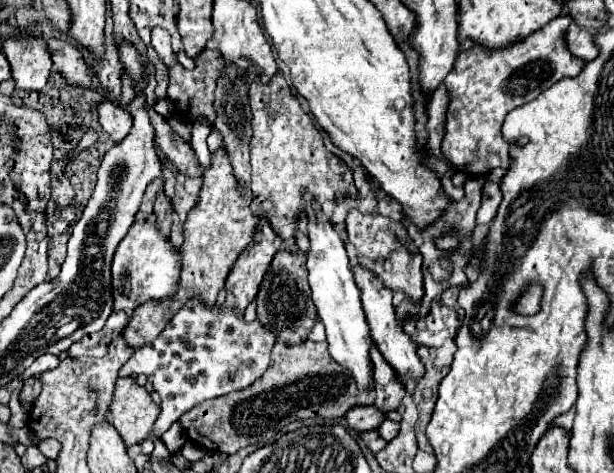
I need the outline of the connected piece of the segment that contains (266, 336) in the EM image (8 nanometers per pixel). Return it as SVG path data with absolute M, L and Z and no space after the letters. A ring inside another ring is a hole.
M194 297L166 323L164 331L152 343L146 343L140 349L136 349L132 359L120 369L119 377L144 374L154 385L154 391L162 399L162 405L160 405L162 411L150 433L150 437L156 437L164 433L184 411L192 409L196 403L246 389L256 379L260 379L270 367L270 351L274 343L276 343L276 333L272 325L262 325L258 319L248 323L234 309L208 307L204 301L200 301L200 297Z

